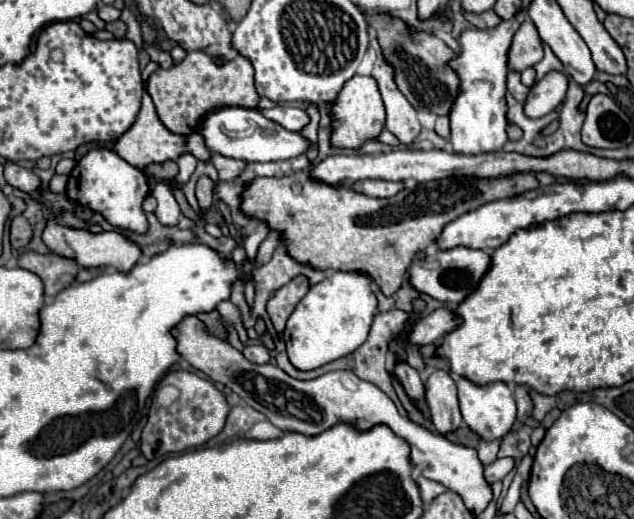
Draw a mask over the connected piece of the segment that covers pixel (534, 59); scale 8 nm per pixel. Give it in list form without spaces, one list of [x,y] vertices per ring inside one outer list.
[[[526,17],[524,23],[520,25],[514,41],[512,41],[508,65],[516,71],[524,71],[526,67],[536,65],[544,57],[544,47],[542,45],[544,43],[542,43],[534,23]]]

